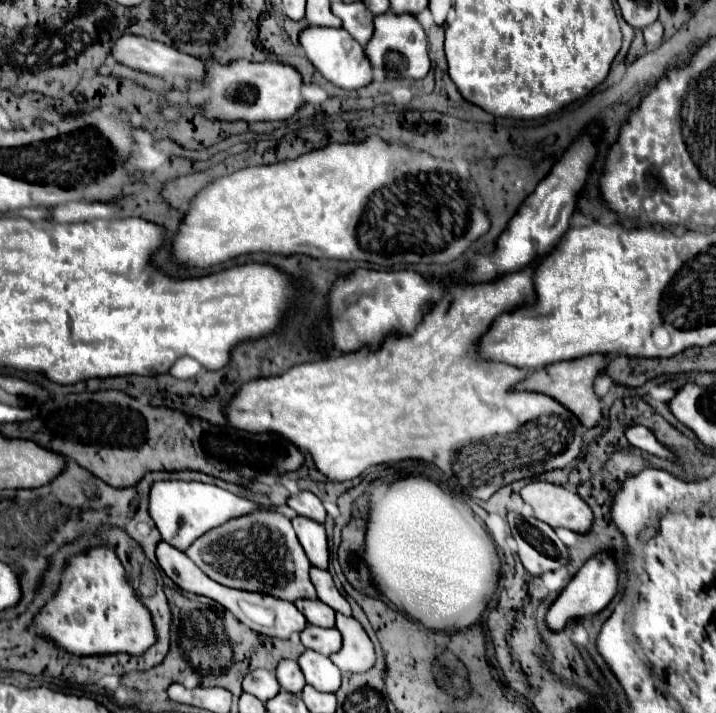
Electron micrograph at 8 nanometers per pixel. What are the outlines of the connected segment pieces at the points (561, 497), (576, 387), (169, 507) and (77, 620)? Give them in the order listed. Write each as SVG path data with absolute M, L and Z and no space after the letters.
M531 482L521 490L521 498L533 506L535 518L553 528L569 528L585 534L593 526L593 510L577 490L549 482Z
M591 354L577 360L567 360L567 362L555 362L545 368L529 372L529 376L521 384L517 384L515 390L543 392L555 398L557 402L565 404L565 408L569 408L583 422L585 428L595 428L603 418L603 406L601 406L601 398L595 392L595 380L605 372L605 364L607 364L607 356L601 356L601 354Z
M185 480L155 482L151 488L151 496L149 496L151 518L155 520L163 540L175 546L177 550L187 550L189 544L193 544L199 536L203 536L211 528L217 528L231 518L247 516L249 512L257 512L257 508L273 508L275 512L281 512L289 520L297 516L289 506L263 506L259 502L253 502L249 498L223 490L215 484L203 484L203 482L185 482Z
M93 548L83 556L71 558L61 578L61 588L55 598L35 618L33 630L51 638L67 652L77 656L95 656L111 652L143 654L155 642L151 616L139 598L133 594L125 578L125 570L111 548Z

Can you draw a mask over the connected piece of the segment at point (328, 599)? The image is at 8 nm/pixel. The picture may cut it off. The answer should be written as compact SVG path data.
M311 568L311 582L317 590L319 600L323 600L325 604L329 604L335 612L341 612L345 616L351 616L351 606L349 602L341 596L341 592L337 590L331 574L327 570L319 570L319 568Z

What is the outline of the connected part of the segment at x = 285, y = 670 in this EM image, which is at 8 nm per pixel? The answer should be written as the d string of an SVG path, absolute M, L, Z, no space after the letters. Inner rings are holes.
M281 660L277 666L277 680L283 690L299 694L305 686L305 678L301 676L301 668L295 660Z

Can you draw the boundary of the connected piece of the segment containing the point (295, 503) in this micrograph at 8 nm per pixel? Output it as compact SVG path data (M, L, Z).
M311 492L295 494L295 496L291 496L287 500L287 504L299 516L305 516L305 518L311 518L311 520L317 520L317 522L325 522L325 508L323 508L321 500L315 494L311 494Z

